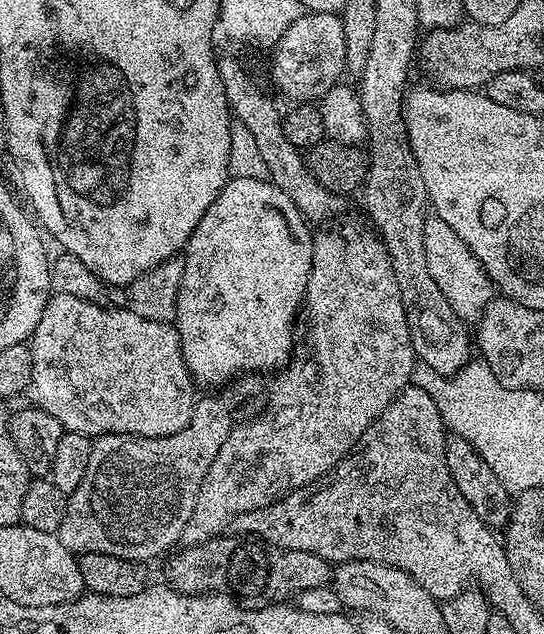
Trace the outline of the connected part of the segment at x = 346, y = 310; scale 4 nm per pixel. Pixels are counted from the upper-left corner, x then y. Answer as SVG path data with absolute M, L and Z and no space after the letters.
M340 224L337 228L328 228L325 232L317 231L315 233L312 242L312 269L308 275L308 285L304 291L302 305L302 320L303 323L305 320L309 324L309 328L301 336L299 333L292 349L291 359L275 373L276 381L274 379L271 381L268 404L264 408L263 416L249 420L247 424L233 427L226 442L222 442L222 450L218 450L218 458L214 458L214 462L210 462L210 470L206 470L206 478L202 478L202 486L198 490L194 514L187 526L184 527L182 540L185 545L200 544L203 540L213 539L221 535L238 514L258 510L262 506L270 506L286 493L326 475L344 455L356 447L365 430L379 418L382 410L386 410L386 406L390 406L393 398L403 388L409 387L412 379L412 367L418 361L410 342L410 326L406 326L406 310L402 310L402 294L398 290L398 278L394 278L394 270L388 257L388 251L384 249L383 239L375 231L365 228L360 228L356 224Z

